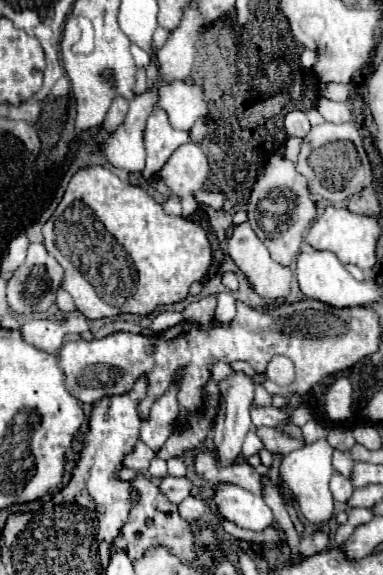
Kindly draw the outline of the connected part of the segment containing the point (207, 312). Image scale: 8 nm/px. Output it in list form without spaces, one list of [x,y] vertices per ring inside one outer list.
[[[204,296],[200,300],[190,302],[182,310],[182,316],[186,320],[190,320],[190,322],[196,322],[196,324],[202,324],[202,326],[210,326],[214,310],[216,310],[216,298],[214,296]]]

